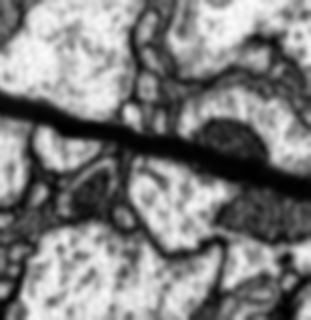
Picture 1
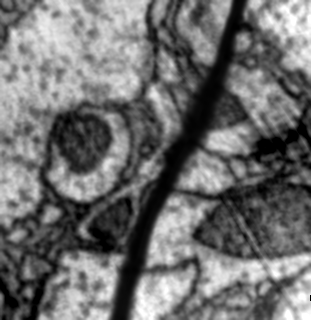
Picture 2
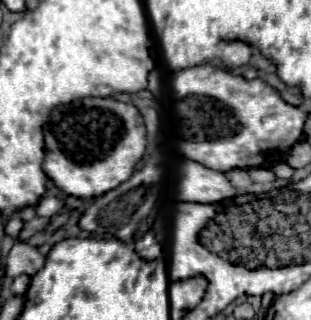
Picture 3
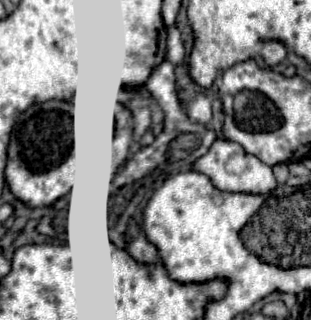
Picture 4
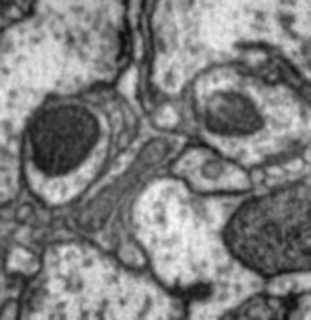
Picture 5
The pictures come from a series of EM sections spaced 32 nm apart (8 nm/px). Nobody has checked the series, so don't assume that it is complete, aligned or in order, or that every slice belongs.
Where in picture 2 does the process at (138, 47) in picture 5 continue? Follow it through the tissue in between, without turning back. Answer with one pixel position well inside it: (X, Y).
(169, 73)

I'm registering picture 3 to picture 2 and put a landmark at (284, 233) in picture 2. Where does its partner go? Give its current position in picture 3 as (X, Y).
(293, 243)

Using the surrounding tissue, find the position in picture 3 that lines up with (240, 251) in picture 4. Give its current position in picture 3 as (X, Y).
(207, 255)

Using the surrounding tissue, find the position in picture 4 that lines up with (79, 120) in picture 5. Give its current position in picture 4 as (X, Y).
(62, 122)

